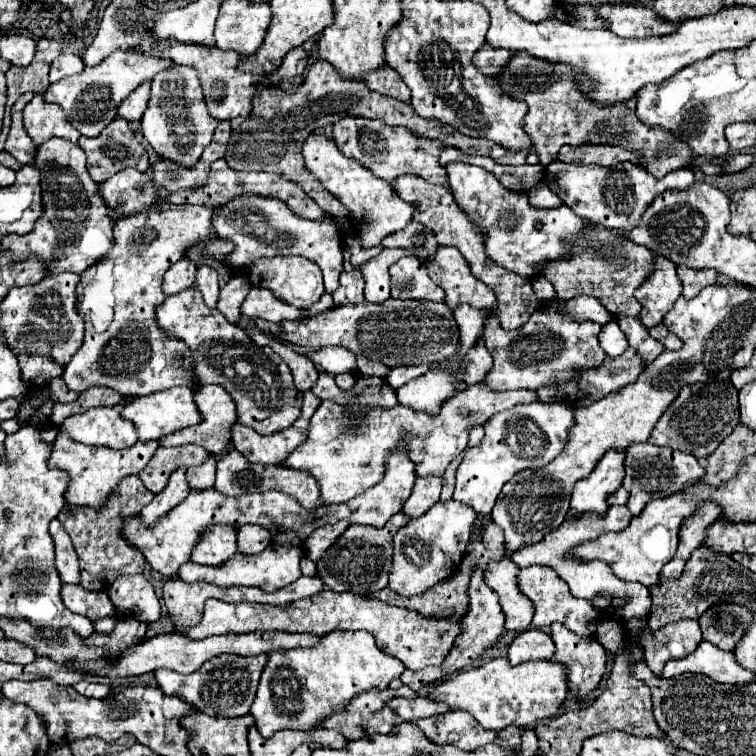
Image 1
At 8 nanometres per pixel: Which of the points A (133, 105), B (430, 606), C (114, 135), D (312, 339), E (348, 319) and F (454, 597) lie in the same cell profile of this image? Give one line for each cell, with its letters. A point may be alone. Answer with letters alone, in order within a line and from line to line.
A
B F
C
D E

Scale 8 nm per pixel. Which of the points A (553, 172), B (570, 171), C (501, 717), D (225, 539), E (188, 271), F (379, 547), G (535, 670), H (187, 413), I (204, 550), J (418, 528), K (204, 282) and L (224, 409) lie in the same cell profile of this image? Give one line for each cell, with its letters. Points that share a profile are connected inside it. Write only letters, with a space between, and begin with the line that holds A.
A B
C G
D I
E
F
H
J
K
L

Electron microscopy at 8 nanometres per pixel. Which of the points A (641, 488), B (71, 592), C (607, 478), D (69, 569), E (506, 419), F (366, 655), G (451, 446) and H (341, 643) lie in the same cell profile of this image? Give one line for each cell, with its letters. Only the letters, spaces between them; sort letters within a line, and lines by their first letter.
A
B
C
D
E
F H
G

